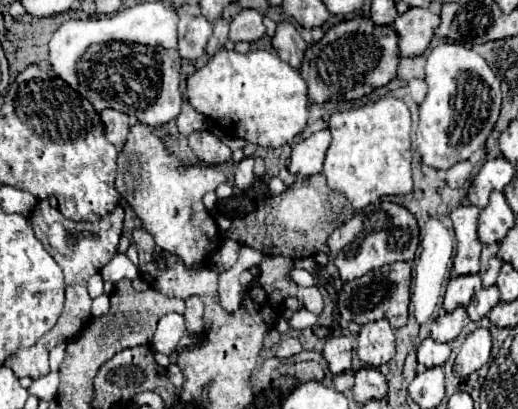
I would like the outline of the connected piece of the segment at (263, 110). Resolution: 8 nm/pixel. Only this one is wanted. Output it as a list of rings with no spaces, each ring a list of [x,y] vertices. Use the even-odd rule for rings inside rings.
[[[226,48],[218,50],[206,66],[188,76],[186,100],[228,136],[270,148],[292,142],[304,130],[310,106],[308,86],[300,72],[268,50],[252,50],[246,54]],[[202,92],[208,96],[204,102]]]

